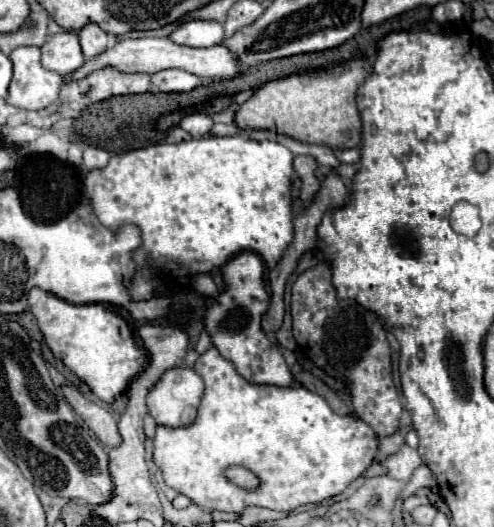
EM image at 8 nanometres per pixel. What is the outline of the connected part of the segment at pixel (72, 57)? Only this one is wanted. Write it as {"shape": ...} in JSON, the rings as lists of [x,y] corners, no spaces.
{"shape":[[[63,31],[49,37],[47,43],[41,47],[41,53],[41,65],[61,75],[71,75],[85,63],[77,33],[73,31]]]}

